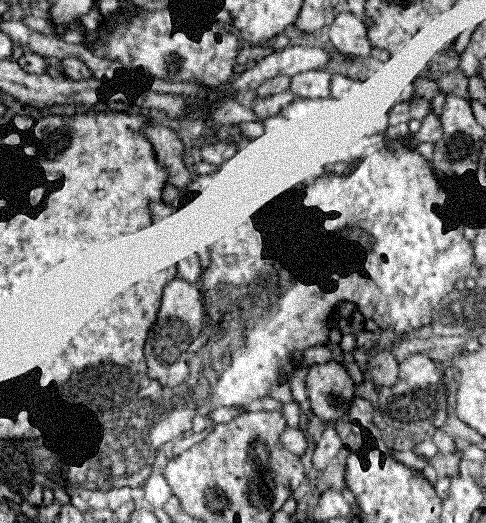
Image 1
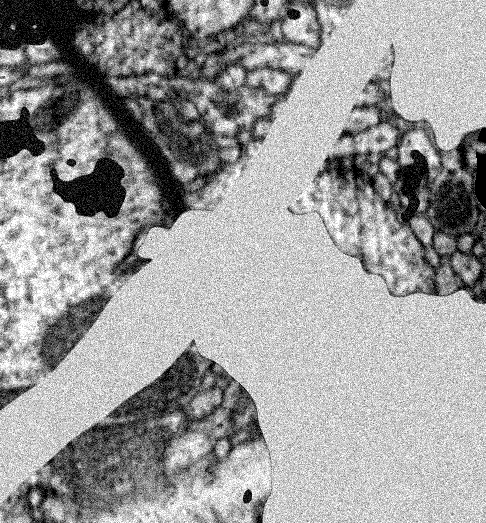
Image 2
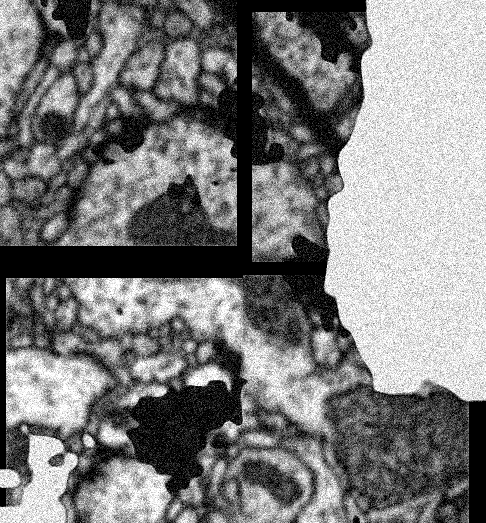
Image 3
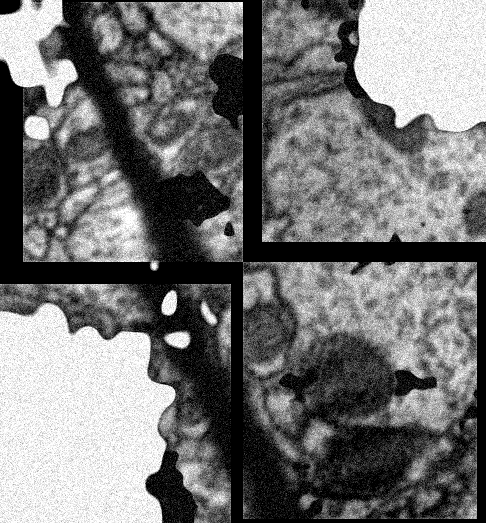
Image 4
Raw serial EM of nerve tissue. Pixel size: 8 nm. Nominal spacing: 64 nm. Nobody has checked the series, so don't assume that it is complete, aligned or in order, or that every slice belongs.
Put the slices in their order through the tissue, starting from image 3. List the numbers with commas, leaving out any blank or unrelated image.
3, 1, 2, 4

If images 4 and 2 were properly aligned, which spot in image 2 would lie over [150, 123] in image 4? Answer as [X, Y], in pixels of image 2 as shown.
[247, 102]

